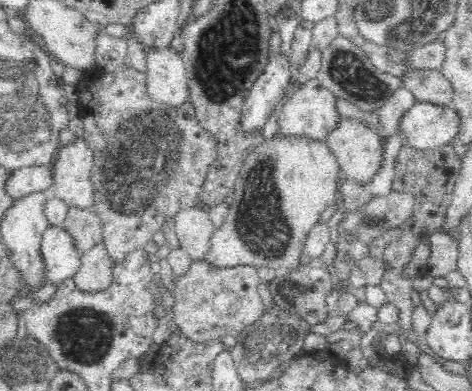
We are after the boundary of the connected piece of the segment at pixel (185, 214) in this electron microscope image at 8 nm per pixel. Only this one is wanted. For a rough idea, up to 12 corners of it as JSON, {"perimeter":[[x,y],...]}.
{"perimeter":[[183,207],[174,219],[181,248],[207,252],[215,230],[207,209]]}

